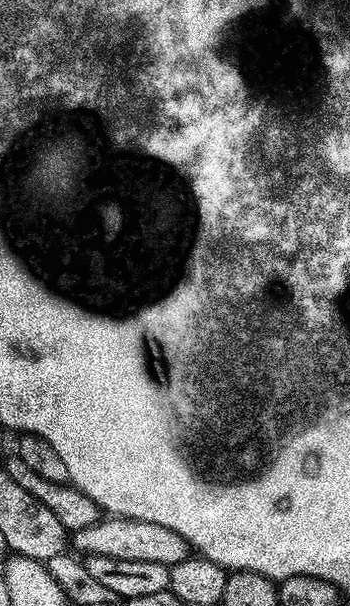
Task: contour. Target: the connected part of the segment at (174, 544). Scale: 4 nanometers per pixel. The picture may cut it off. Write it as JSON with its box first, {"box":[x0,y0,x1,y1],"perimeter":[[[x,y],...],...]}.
{"box":[72,516,192,567],"perimeter":[[[117,516],[103,517],[96,524],[88,524],[88,528],[73,531],[72,546],[75,546],[73,549],[82,556],[112,556],[112,560],[144,560],[169,567],[180,564],[180,560],[191,557],[192,554],[191,546],[180,535],[164,528],[162,524]]]}

